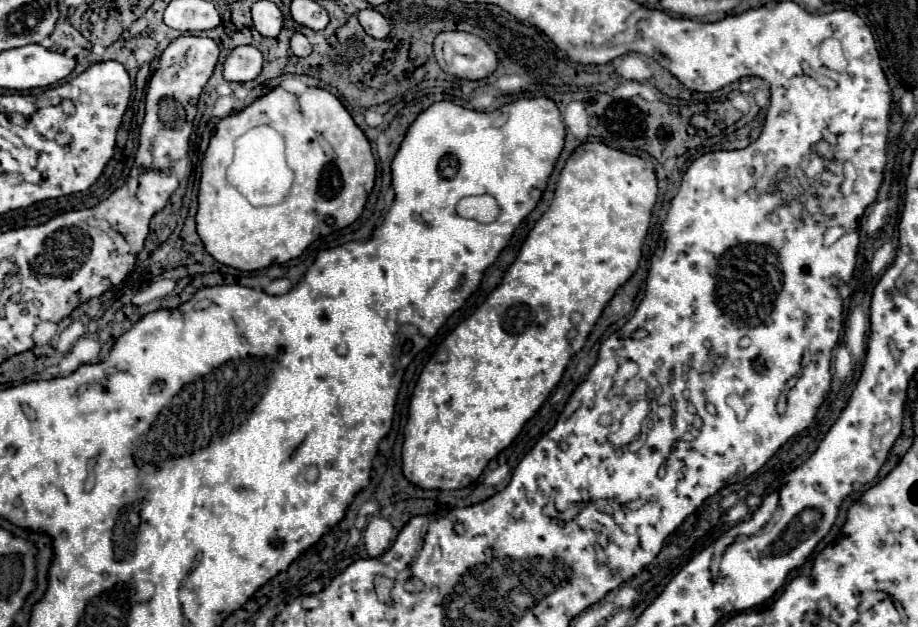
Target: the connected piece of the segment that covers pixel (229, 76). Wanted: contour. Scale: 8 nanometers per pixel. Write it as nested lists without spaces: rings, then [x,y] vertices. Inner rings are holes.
[[[254,46],[234,48],[224,62],[224,78],[230,82],[250,82],[262,72],[264,56]]]

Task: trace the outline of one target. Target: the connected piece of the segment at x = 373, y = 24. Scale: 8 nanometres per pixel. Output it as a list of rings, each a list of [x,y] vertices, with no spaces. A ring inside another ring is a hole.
[[[366,8],[366,10],[360,10],[358,12],[358,20],[362,24],[362,28],[366,30],[366,34],[374,36],[374,38],[386,38],[390,34],[390,24],[388,20],[376,12],[374,8]]]

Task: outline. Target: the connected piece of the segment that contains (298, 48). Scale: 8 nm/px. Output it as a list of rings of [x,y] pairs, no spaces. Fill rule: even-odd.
[[[296,32],[296,34],[292,36],[290,46],[292,46],[292,52],[294,52],[296,56],[308,56],[308,54],[312,52],[312,46],[310,46],[308,38],[306,38],[304,34],[300,34],[300,32]]]

